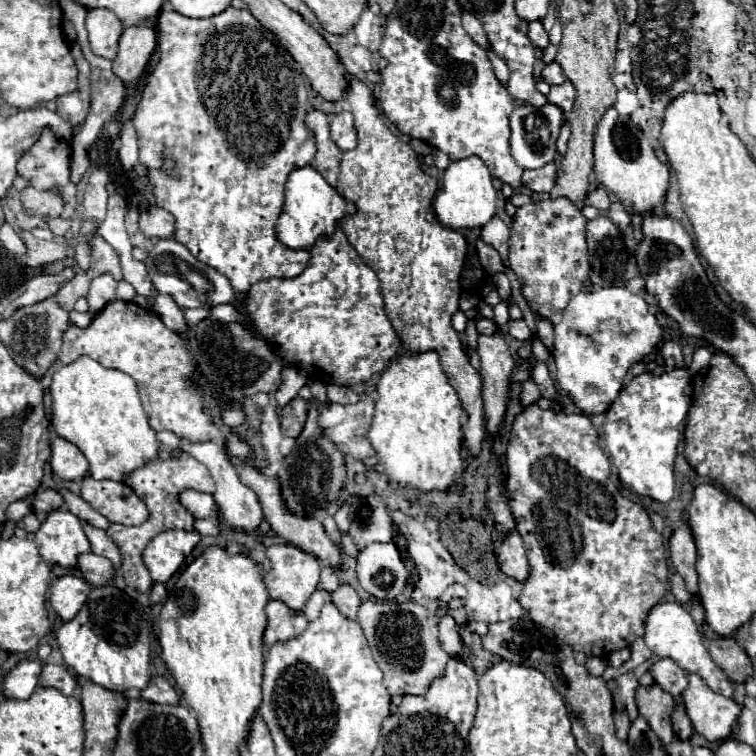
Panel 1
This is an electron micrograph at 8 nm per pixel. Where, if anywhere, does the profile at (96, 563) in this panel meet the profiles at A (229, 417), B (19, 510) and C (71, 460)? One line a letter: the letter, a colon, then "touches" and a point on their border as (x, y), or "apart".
A: apart
B: apart
C: apart

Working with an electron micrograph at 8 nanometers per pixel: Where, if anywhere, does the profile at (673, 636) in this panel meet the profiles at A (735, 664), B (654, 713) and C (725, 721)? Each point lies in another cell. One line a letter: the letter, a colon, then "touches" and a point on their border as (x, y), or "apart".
A: touches (717, 664)
B: apart
C: touches (709, 687)

